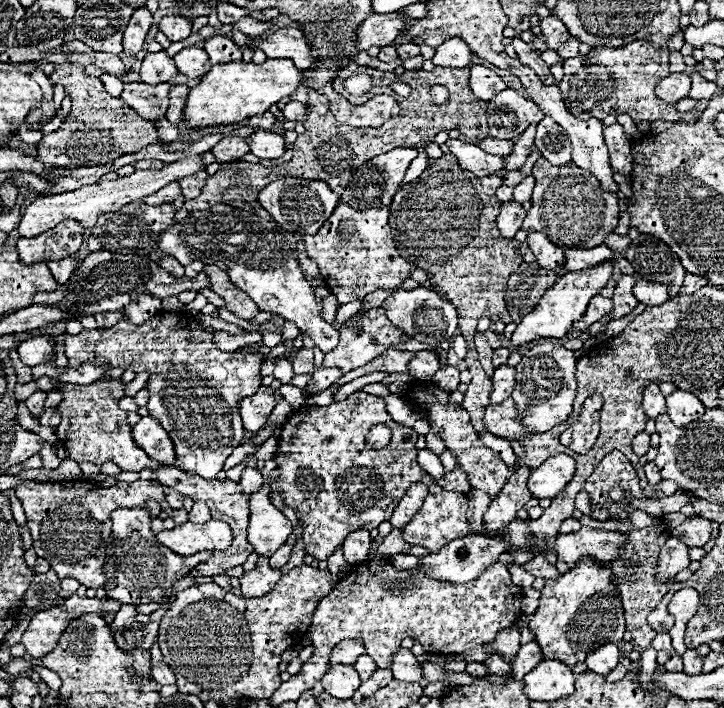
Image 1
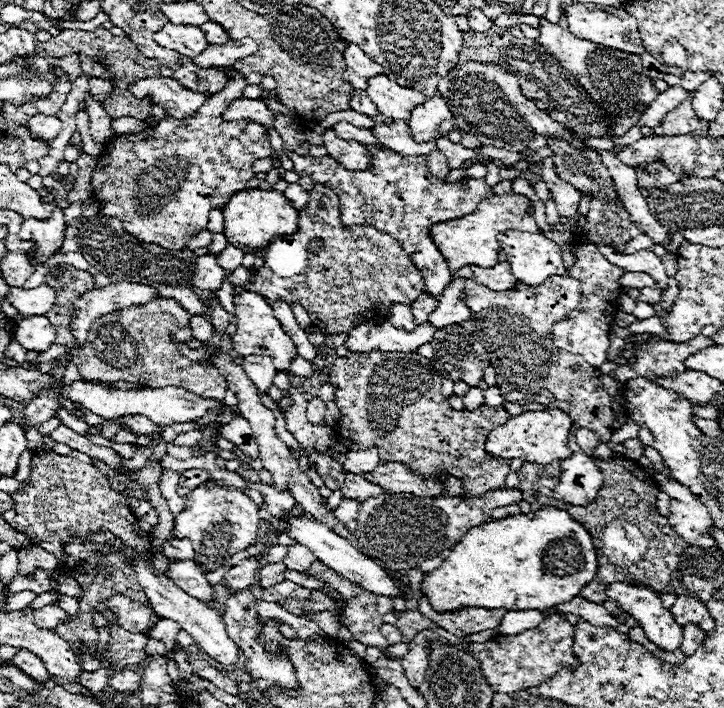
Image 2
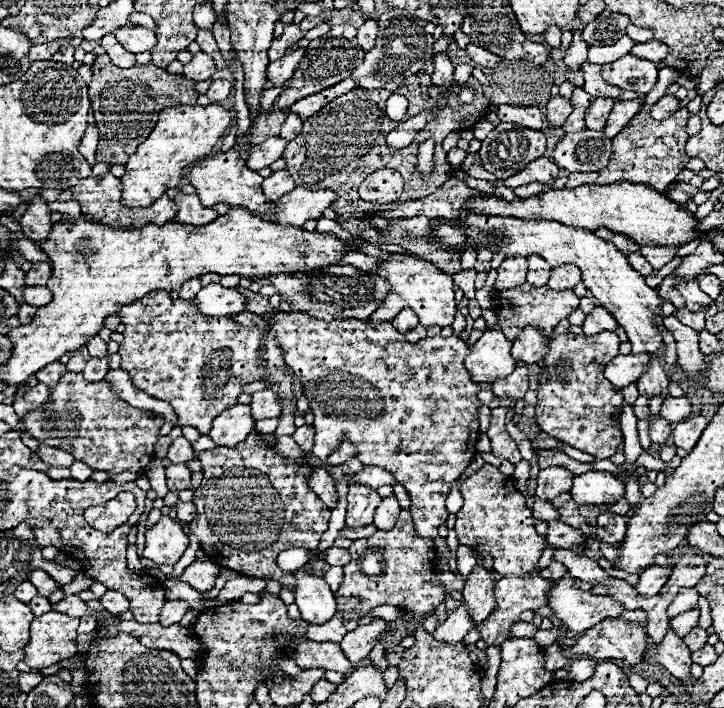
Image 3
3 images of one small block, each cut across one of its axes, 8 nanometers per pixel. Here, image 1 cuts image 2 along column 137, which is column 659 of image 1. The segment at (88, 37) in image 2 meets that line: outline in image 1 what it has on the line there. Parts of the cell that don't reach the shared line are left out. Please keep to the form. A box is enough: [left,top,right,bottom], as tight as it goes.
[558,40,698,122]

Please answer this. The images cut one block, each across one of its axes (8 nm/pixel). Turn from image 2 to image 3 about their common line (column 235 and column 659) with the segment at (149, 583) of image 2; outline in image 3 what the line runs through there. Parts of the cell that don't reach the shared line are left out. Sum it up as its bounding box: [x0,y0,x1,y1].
[656,628,690,680]

